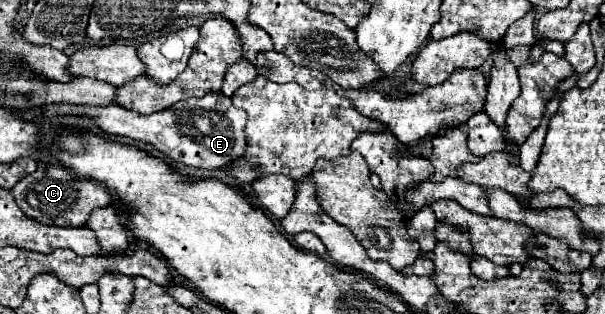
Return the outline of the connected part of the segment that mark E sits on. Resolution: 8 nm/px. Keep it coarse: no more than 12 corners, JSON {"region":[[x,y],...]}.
{"region":[[221,92],[151,116],[53,104],[177,162],[227,170],[245,156],[247,114]]}

